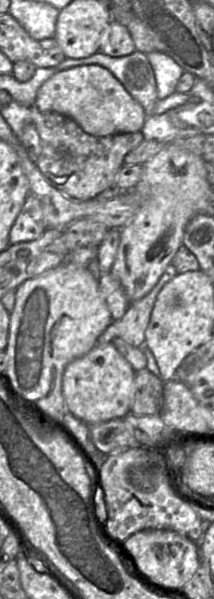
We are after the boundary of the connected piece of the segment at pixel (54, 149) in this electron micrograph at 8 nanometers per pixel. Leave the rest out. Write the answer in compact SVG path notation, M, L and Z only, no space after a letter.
M33 109L32 124L40 136L42 151L36 165L43 176L56 189L69 198L86 201L114 186L118 171L124 165L125 156L143 140L139 132L121 133L97 137L83 131L71 118Z

